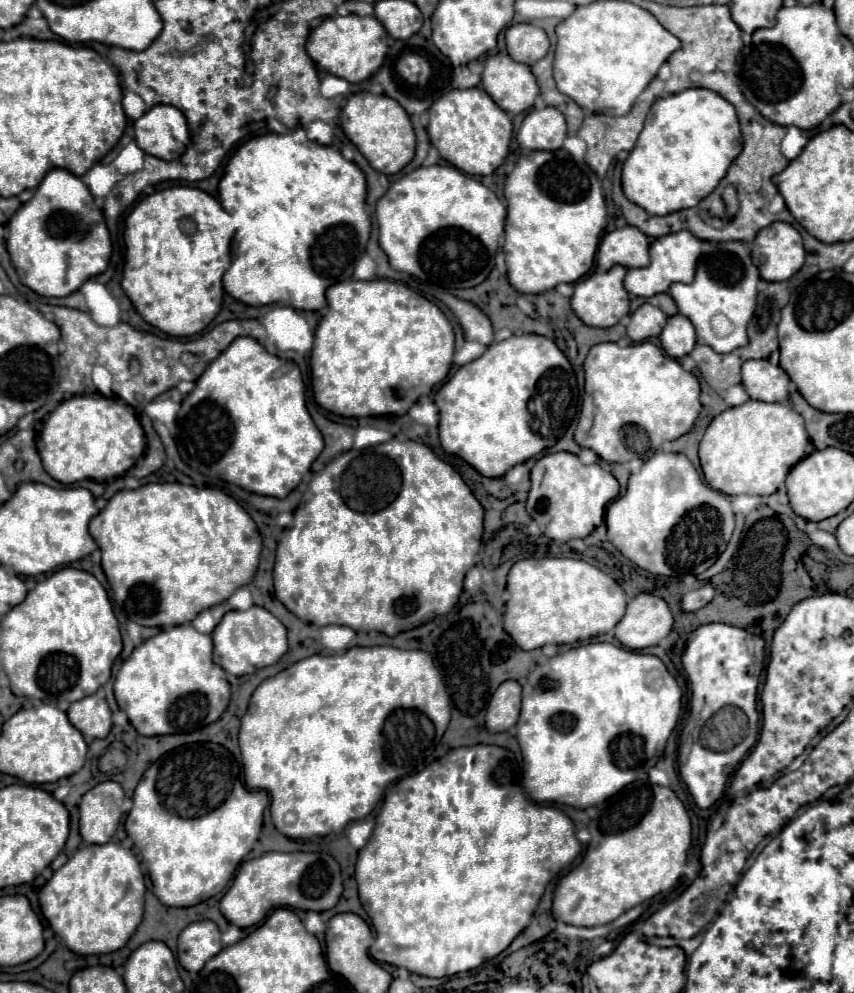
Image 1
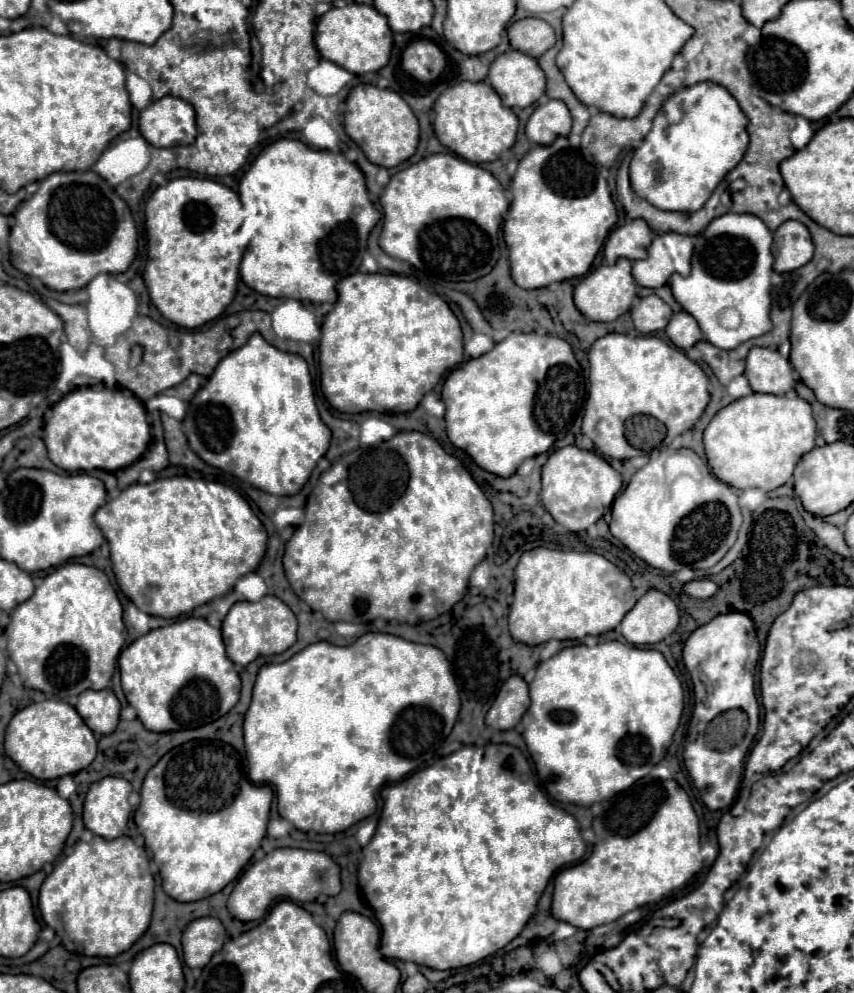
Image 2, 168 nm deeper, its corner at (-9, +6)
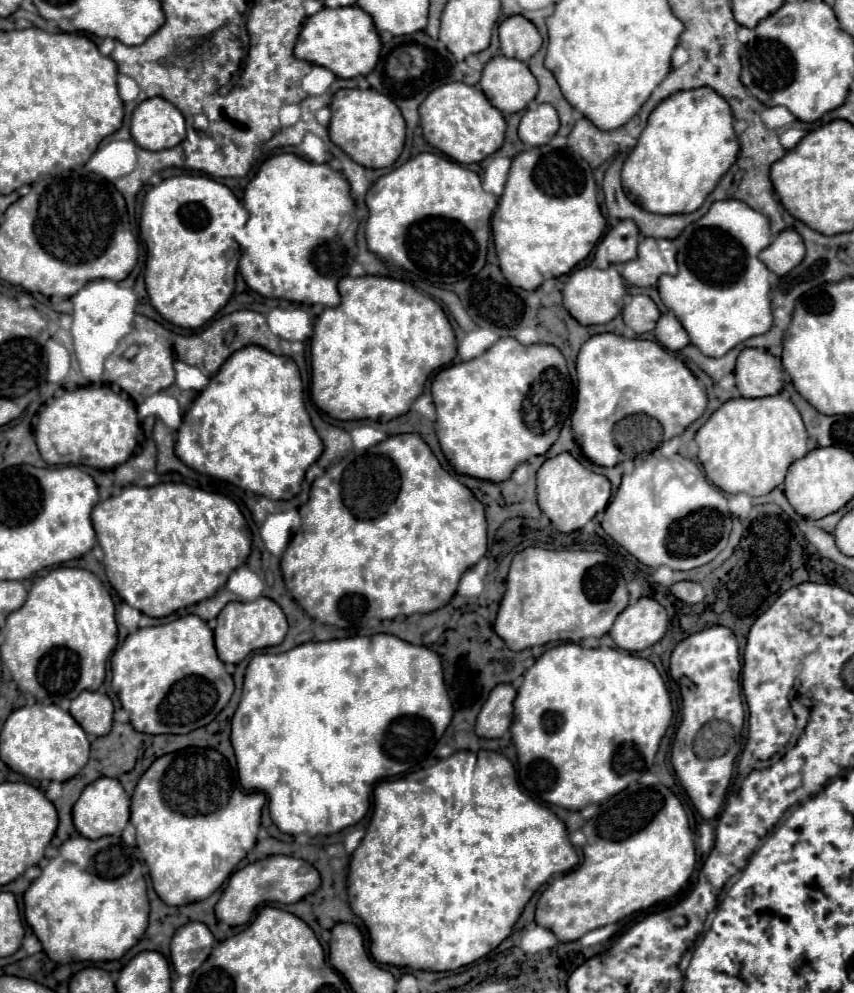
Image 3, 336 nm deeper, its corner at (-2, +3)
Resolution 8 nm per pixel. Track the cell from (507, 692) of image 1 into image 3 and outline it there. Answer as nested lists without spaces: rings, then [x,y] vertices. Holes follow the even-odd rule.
[[[511,684],[495,686],[477,716],[475,732],[483,738],[501,738],[511,726],[515,696],[517,690]]]

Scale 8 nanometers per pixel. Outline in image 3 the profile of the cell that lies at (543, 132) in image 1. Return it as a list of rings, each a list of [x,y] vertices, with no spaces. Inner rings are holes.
[[[532,101],[519,124],[519,138],[527,146],[547,144],[559,130],[559,116],[551,104],[535,105]]]

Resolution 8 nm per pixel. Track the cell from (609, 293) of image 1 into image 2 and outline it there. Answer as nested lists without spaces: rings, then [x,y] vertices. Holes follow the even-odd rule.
[[[618,259],[614,265],[600,265],[588,275],[584,275],[574,289],[574,303],[578,311],[590,321],[614,321],[620,315],[624,315],[632,307],[632,301],[636,297],[636,283],[632,279],[630,269],[630,259]]]

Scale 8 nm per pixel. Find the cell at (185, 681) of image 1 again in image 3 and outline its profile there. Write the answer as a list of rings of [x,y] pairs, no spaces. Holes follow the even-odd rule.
[[[193,614],[129,634],[123,646],[117,648],[111,656],[111,672],[113,690],[119,696],[123,710],[131,718],[131,726],[137,732],[145,734],[187,734],[191,730],[207,726],[227,706],[233,694],[233,678],[215,652],[213,632],[199,616]]]

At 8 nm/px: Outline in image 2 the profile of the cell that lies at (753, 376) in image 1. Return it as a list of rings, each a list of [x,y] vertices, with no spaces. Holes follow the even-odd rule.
[[[752,347],[746,357],[746,379],[752,391],[786,395],[794,389],[796,381],[792,375],[792,365],[776,349]]]

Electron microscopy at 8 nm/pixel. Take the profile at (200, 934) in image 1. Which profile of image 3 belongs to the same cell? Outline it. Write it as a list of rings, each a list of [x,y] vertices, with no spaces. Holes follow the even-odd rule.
[[[203,922],[181,926],[171,940],[171,964],[177,974],[193,974],[213,950],[213,934]]]

